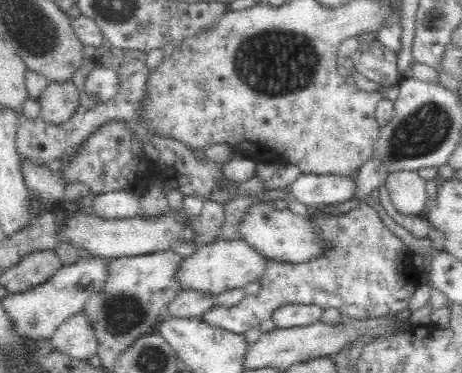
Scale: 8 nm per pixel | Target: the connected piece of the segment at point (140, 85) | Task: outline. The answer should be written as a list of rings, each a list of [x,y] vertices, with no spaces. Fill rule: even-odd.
[[[105,40],[99,47],[96,47],[92,57],[85,57],[79,69],[73,72],[72,82],[76,85],[79,92],[80,103],[71,119],[65,121],[65,123],[61,123],[61,125],[52,125],[49,123],[45,124],[40,117],[36,119],[24,116],[18,117],[16,147],[19,155],[30,159],[32,163],[45,166],[50,161],[59,159],[59,156],[63,155],[65,151],[82,145],[83,140],[91,136],[104,124],[118,120],[129,123],[134,122],[135,119],[139,119],[139,109],[141,109],[146,95],[147,76],[150,72],[146,59],[147,52],[119,49]],[[96,63],[101,63],[103,66],[113,69],[118,74],[120,88],[117,97],[111,101],[100,103],[90,91],[85,91],[84,81],[89,72],[95,68]]]

